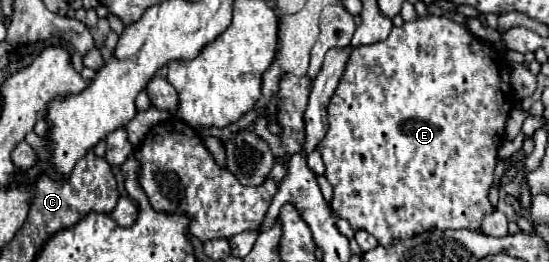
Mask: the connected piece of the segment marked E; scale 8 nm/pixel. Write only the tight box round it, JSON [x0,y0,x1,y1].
[316,16,514,246]

